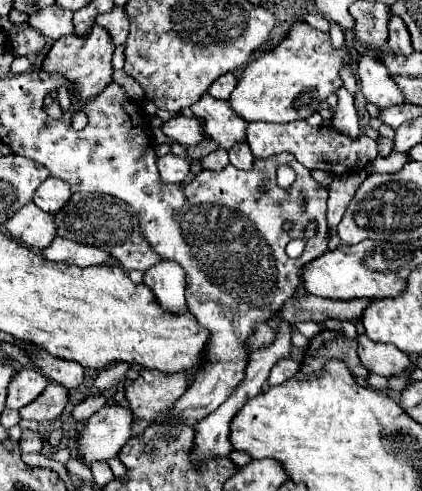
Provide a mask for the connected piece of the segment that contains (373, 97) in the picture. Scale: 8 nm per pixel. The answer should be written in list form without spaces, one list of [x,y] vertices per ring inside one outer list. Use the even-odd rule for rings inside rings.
[[[363,54],[357,64],[357,80],[361,84],[361,92],[367,102],[387,108],[395,104],[405,104],[405,96],[395,84],[393,76],[385,68],[385,64],[371,54]]]

